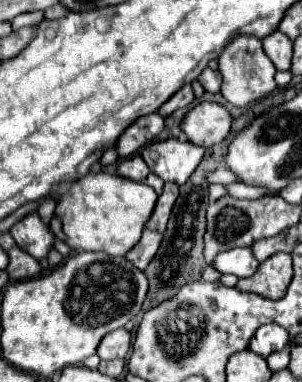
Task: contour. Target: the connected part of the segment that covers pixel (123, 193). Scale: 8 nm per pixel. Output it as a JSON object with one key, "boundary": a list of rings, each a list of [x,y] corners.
{"boundary":[[[89,173],[75,181],[61,197],[51,219],[51,233],[75,251],[103,251],[107,255],[127,255],[141,239],[145,223],[155,209],[157,193],[143,183],[109,173]]]}

